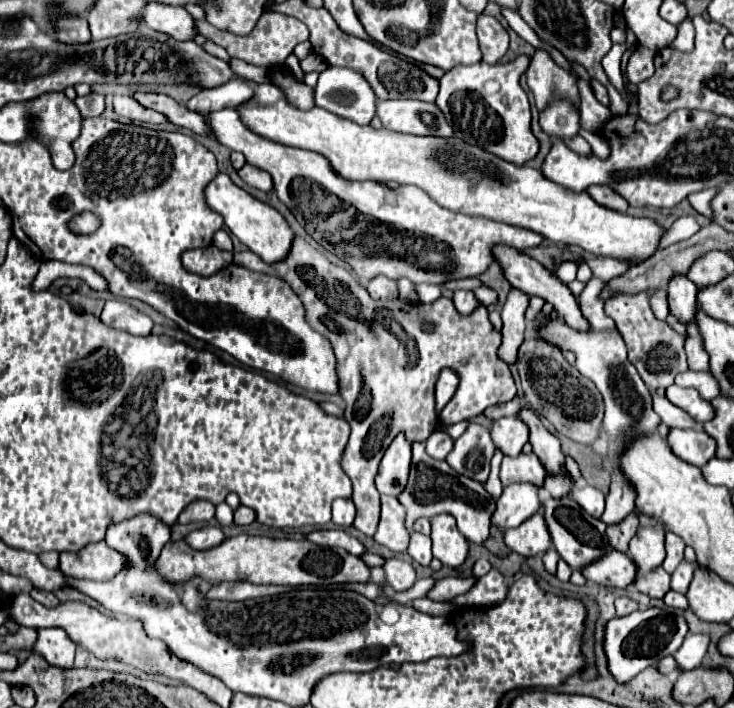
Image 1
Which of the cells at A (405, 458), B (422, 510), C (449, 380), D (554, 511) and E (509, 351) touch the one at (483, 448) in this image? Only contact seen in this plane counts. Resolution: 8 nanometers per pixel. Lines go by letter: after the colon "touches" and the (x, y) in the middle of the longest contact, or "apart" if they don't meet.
A: apart
B: touches (461, 473)
C: apart
D: apart
E: apart

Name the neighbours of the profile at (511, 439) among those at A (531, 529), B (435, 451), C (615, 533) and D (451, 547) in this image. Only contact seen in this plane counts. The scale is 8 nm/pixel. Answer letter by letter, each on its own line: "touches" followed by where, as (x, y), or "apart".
A: apart
B: apart
C: apart
D: apart

